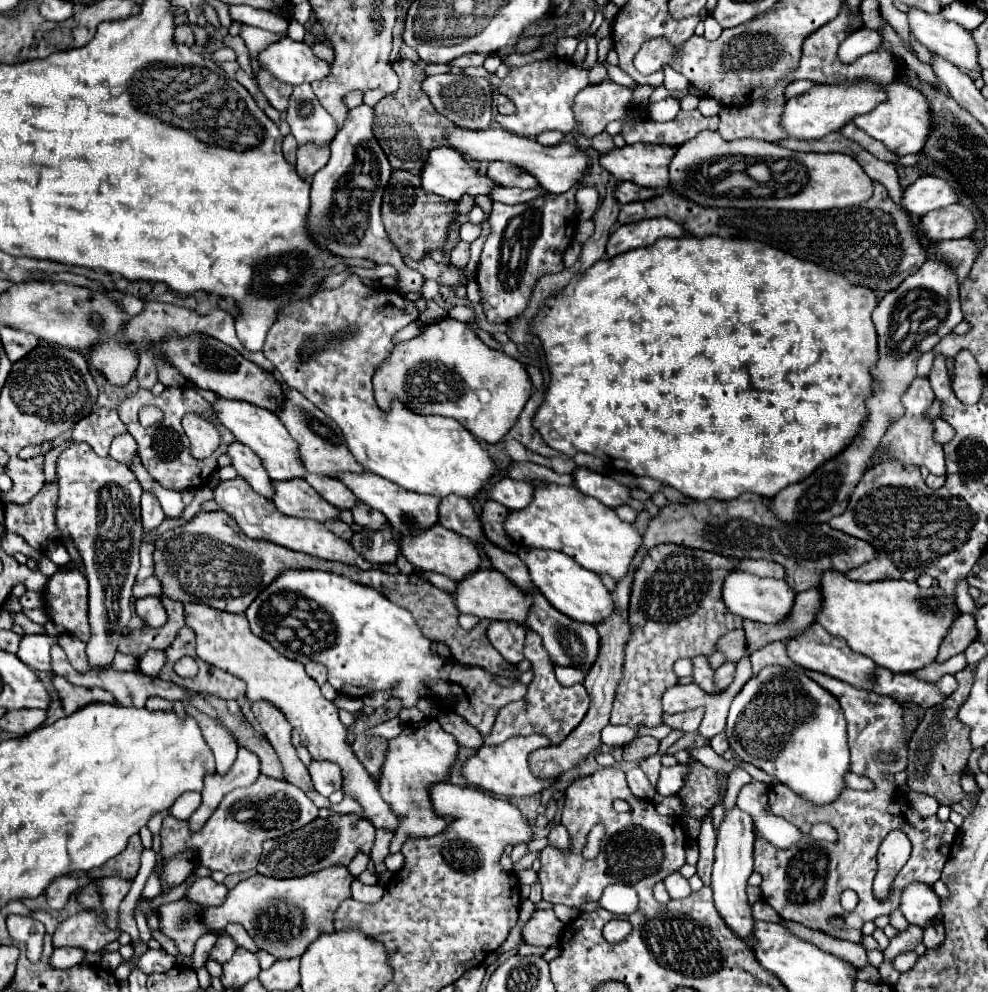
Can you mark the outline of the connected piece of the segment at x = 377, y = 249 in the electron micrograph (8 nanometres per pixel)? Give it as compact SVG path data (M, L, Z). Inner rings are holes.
M366 104L352 108L348 112L348 120L330 144L330 162L314 174L310 192L310 232L322 248L328 248L332 254L342 258L370 258L378 264L392 264L400 278L400 290L422 294L426 278L418 270L406 266L382 224L382 192L390 180L390 172L392 166L374 136L374 108ZM340 188L350 192L348 208L336 208L334 194Z

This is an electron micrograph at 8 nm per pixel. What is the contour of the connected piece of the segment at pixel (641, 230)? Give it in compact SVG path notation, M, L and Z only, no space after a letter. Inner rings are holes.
M652 218L652 220L634 222L634 224L624 224L610 234L606 254L608 258L614 258L628 250L650 246L662 236L678 238L678 236L684 236L684 230L678 224L674 224L670 218Z

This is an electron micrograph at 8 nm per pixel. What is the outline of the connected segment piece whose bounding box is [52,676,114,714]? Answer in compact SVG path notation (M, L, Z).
M54 676L52 678L52 684L60 696L60 702L62 702L62 708L66 714L72 714L76 712L78 708L90 704L90 702L114 702L112 694L102 690L102 688L82 688L82 686L74 686L70 684L66 678L62 676Z

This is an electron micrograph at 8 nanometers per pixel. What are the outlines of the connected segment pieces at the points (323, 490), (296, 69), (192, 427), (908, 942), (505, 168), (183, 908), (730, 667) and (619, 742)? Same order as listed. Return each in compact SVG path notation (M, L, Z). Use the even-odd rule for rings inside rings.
M306 474L308 484L324 498L328 500L332 506L336 508L352 508L356 502L356 496L344 486L340 484L336 478L328 478L328 476L318 476L318 474Z
M282 38L258 54L260 68L286 84L302 84L322 80L330 72L330 64L320 60L306 42Z
M188 414L184 416L182 426L190 438L190 452L194 458L206 458L218 448L220 436L212 422L204 420L198 414Z
M910 924L906 930L898 932L898 934L890 940L888 948L884 950L886 962L890 962L890 958L894 958L894 956L900 954L900 952L910 952L910 950L914 950L914 946L916 946L920 940L922 940L922 928L918 928L916 924Z
M490 162L488 176L500 186L518 186L524 190L538 186L534 176L530 176L528 172L522 172L520 168L506 164L506 162Z
M182 898L178 902L164 904L160 908L160 930L176 942L182 958L190 958L194 950L194 942L200 934L206 932L204 924L198 920L200 906Z
M724 662L724 664L714 672L714 686L716 686L718 690L724 690L724 688L732 682L732 678L734 678L734 668L736 668L734 662Z
M608 724L602 730L602 742L610 748L624 746L634 738L636 738L636 728L630 728L630 726L612 726L612 724Z

